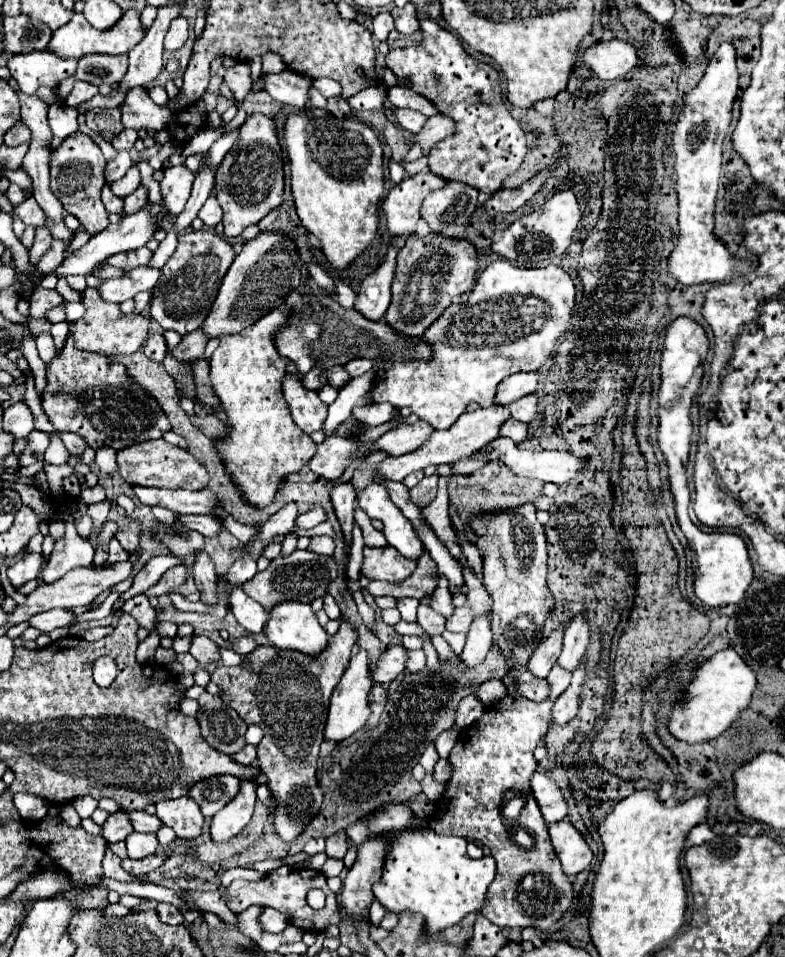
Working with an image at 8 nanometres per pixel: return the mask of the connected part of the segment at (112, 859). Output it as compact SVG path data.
M106 846L106 854L104 854L104 876L108 878L114 878L114 880L120 880L120 882L138 882L138 884L148 884L148 880L142 880L142 878L136 878L136 876L130 876L124 872L122 868L122 860Z

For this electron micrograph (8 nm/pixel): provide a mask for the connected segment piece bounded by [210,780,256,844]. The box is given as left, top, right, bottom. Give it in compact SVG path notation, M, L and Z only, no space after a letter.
M244 780L240 794L212 818L212 828L210 828L212 842L216 844L228 842L234 836L238 836L242 828L250 822L254 804L256 804L256 784Z

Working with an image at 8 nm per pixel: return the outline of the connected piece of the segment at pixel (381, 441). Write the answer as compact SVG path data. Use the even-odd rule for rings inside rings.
M400 422L398 426L394 426L386 434L382 434L378 440L370 442L368 454L376 452L376 450L384 450L390 456L402 456L406 452L414 452L416 448L420 448L430 438L432 432L434 430L426 422L416 422L412 426Z

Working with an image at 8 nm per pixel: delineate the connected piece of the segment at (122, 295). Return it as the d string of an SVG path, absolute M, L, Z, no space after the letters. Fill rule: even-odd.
M142 266L142 268L134 268L126 272L124 278L106 280L102 286L98 286L98 290L102 298L108 302L124 302L134 298L142 290L152 290L160 276L162 276L162 270Z

